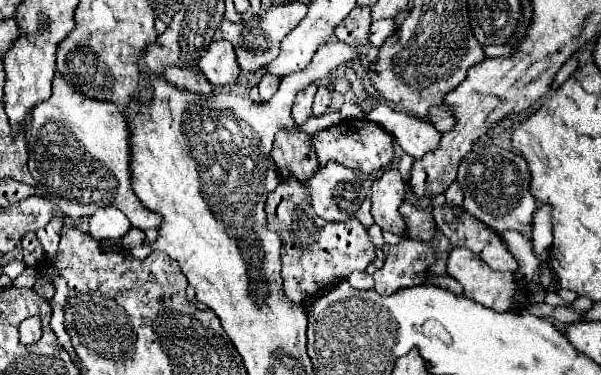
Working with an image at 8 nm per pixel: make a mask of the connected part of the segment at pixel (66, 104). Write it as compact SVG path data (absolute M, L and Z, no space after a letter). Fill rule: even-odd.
M56 73L52 83L52 97L32 109L32 121L26 131L28 169L32 177L38 181L38 189L44 191L42 195L54 201L66 217L80 219L92 215L100 207L116 207L128 217L132 227L158 229L164 223L162 215L146 209L132 191L132 169L130 169L132 145L128 135L130 135L128 119L116 105L84 97L80 91L72 89L72 85L68 85L68 81L60 77L60 73Z

